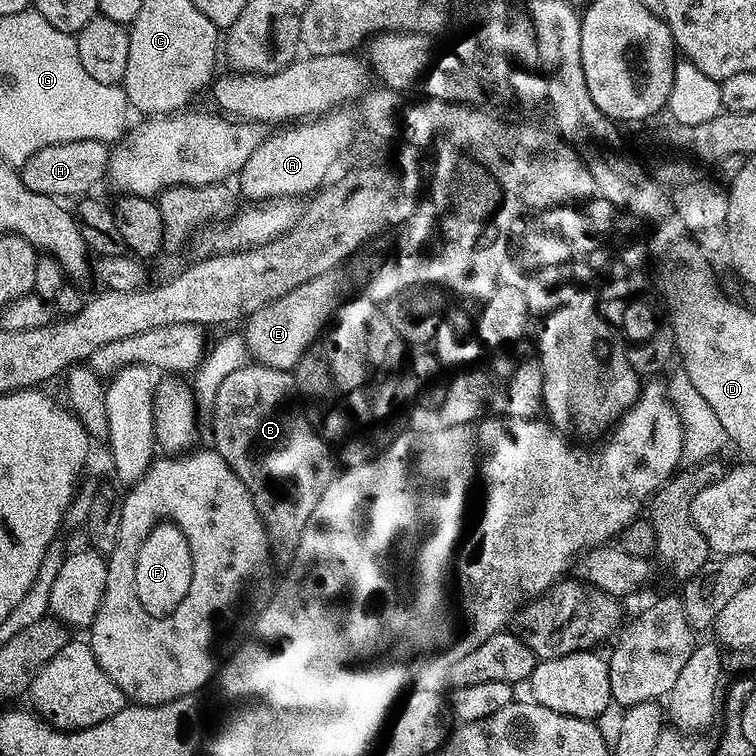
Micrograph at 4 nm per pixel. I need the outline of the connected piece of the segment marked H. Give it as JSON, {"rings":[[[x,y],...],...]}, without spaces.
{"rings":[[[75,140],[46,146],[27,160],[20,172],[20,181],[30,190],[43,196],[65,198],[64,196],[83,197],[93,191],[92,187],[108,174],[109,145],[101,140]]]}

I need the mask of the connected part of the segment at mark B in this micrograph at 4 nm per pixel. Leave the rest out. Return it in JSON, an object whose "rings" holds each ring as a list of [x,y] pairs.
{"rings":[[[249,362],[222,378],[210,419],[211,447],[242,478],[264,524],[273,557],[279,563],[281,560],[281,565],[291,564],[302,530],[306,530],[318,498],[326,494],[334,475],[334,452],[328,449],[329,441],[314,427],[298,399],[297,377],[292,372]]]}

